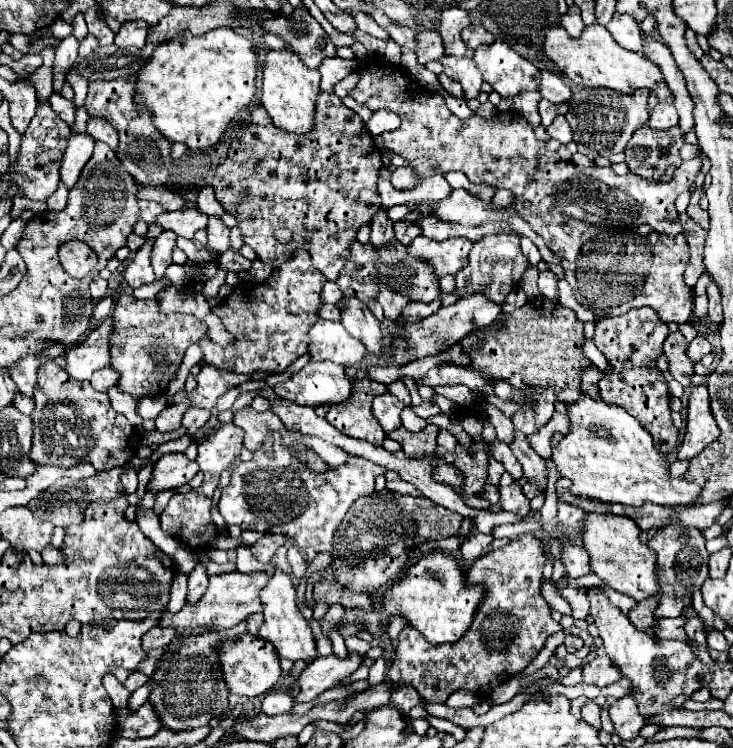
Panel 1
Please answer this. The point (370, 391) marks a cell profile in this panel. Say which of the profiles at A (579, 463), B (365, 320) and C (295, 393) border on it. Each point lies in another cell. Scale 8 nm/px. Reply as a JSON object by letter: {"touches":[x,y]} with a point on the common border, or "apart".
{"A":"apart","B":"apart","C":{"touches":[347,398]}}

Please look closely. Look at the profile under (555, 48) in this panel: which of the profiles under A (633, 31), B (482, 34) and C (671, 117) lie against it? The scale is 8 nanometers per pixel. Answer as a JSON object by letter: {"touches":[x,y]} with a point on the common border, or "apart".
{"A":{"touches":[618,43]},"B":"apart","C":{"touches":[663,101]}}

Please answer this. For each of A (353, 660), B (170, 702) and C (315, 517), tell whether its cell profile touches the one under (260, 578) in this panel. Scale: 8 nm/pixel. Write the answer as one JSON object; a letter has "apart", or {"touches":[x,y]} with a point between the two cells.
{"A":"apart","B":{"touches":[225,628]},"C":"apart"}

